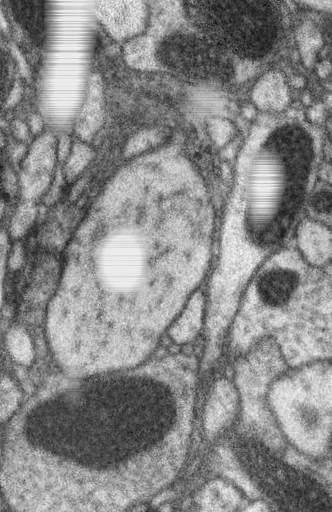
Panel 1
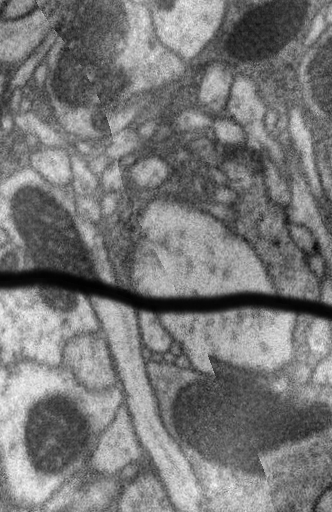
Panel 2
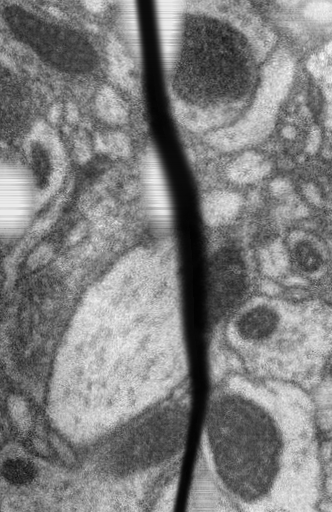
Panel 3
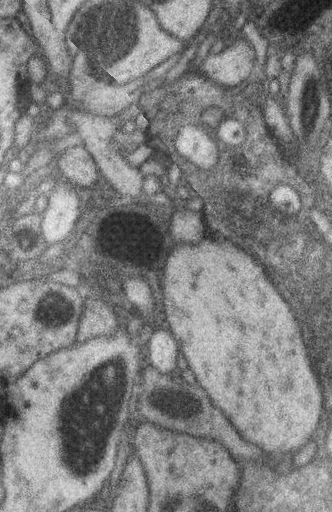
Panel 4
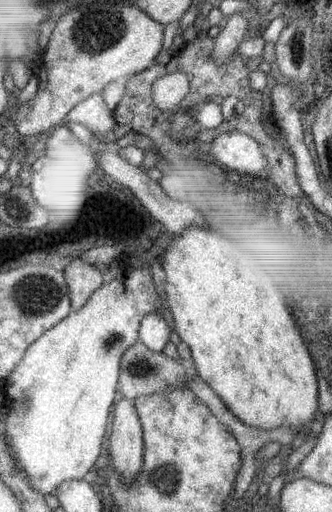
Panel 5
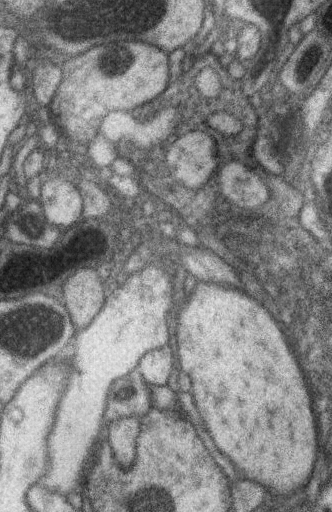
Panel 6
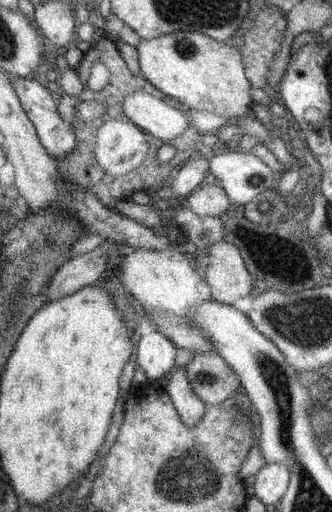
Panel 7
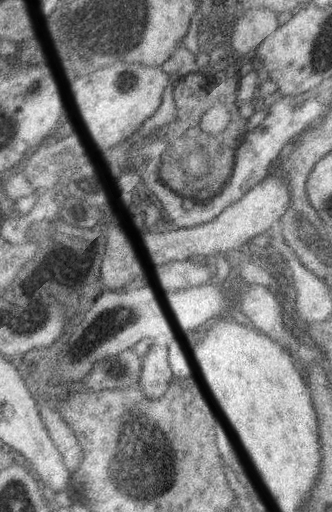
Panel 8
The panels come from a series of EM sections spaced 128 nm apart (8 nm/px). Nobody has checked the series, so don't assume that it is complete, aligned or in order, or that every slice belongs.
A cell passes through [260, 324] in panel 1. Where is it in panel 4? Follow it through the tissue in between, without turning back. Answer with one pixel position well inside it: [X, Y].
[30, 319]

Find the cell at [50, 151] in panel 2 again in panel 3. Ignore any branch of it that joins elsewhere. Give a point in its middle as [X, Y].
[250, 168]

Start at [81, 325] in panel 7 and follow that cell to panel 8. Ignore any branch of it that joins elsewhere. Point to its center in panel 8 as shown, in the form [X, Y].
[252, 422]

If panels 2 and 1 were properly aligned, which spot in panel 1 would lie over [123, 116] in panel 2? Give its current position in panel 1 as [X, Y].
[191, 94]

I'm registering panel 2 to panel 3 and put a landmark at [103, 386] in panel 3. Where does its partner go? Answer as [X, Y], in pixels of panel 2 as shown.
[244, 337]

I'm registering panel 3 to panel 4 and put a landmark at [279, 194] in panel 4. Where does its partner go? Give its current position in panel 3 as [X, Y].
[77, 227]

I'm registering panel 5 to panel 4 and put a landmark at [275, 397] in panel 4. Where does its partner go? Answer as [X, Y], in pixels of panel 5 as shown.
[267, 364]

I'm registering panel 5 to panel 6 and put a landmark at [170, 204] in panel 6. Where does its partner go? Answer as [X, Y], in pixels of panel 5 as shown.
[167, 176]

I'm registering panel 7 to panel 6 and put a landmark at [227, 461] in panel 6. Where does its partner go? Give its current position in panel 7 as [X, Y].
[90, 447]

